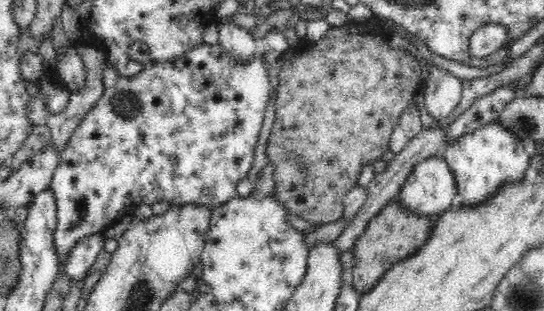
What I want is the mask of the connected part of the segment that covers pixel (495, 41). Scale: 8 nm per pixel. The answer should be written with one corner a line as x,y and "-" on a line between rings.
485,24
470,37
469,53
477,58
488,58
492,53
511,46
507,38
509,28
501,24

